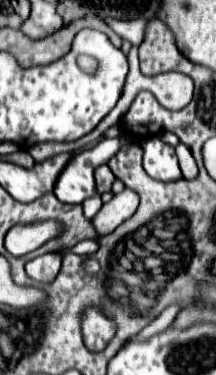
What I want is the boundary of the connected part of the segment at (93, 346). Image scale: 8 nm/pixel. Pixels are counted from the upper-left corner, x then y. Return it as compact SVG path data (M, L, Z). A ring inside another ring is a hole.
M95 306L81 314L81 328L85 346L91 352L101 352L117 332L117 324Z

